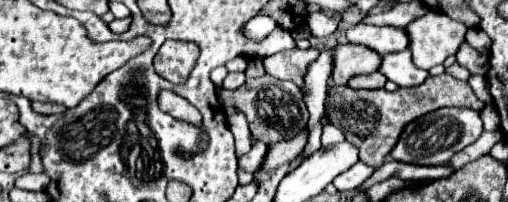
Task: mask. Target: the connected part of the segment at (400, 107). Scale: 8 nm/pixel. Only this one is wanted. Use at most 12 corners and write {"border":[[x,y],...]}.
{"border":[[449,73],[397,91],[331,85],[325,117],[379,167],[403,127],[485,107]]}

